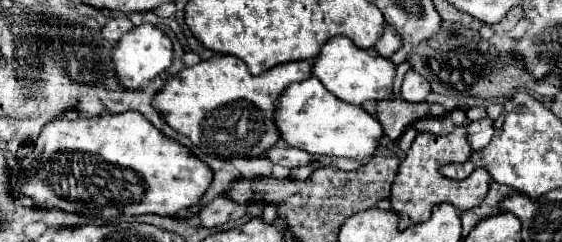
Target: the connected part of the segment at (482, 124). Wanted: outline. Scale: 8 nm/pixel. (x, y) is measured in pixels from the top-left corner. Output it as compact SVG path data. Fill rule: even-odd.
M490 117L472 121L466 129L468 129L468 141L474 151L486 147L490 143L490 137L494 137L494 121Z

